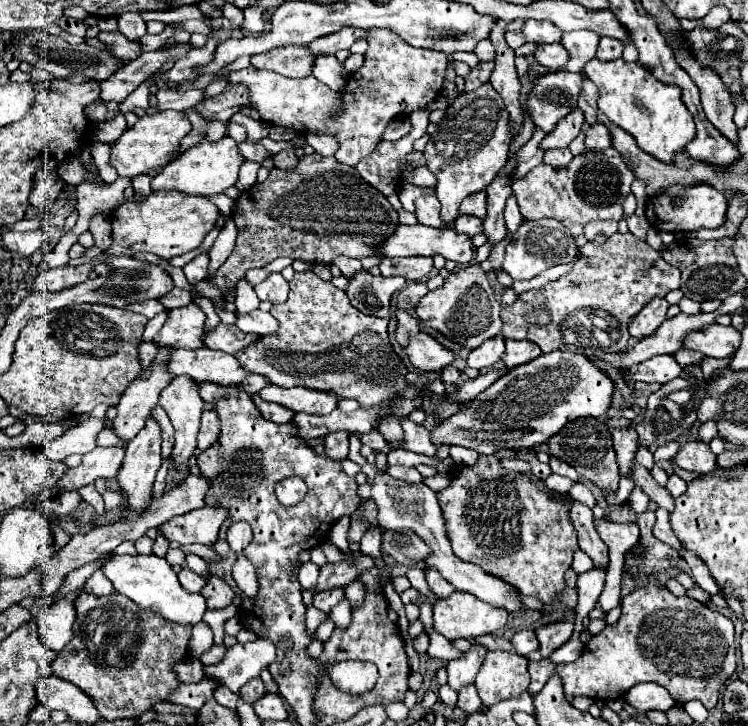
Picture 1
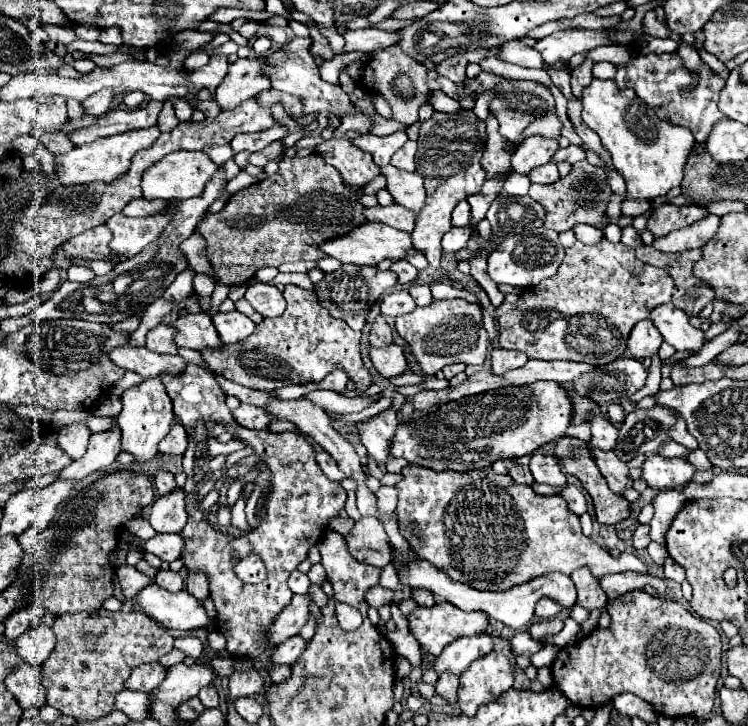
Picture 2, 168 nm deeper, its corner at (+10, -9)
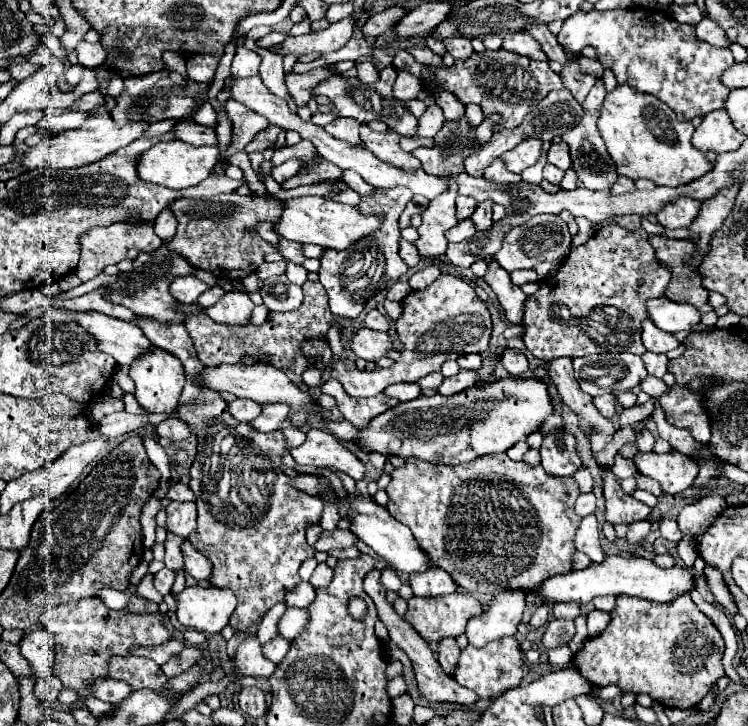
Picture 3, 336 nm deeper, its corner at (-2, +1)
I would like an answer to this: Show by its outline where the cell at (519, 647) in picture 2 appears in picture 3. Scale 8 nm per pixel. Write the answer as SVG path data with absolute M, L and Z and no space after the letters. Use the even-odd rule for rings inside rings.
M550 620L542 636L542 644L546 648L556 648L560 644L568 644L572 636L574 636L574 620Z

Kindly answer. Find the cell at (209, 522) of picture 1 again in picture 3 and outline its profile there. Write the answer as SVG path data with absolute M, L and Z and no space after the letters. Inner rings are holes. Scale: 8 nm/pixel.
M168 532L166 536L166 558L164 558L164 566L178 572L184 568L184 560L182 560L182 552L180 552L180 544L184 542L184 538L174 536L172 532Z

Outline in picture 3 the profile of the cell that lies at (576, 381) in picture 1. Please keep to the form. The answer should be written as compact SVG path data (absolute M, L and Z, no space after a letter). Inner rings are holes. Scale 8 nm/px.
M502 378L486 386L472 386L454 396L420 396L410 402L400 402L396 408L382 412L374 420L370 420L368 428L358 430L358 446L366 452L380 452L384 456L400 456L400 458L420 458L432 464L464 464L476 460L484 454L506 452L520 440L526 440L530 432L540 430L540 422L550 416L552 402L546 390L546 384L540 380L526 378Z

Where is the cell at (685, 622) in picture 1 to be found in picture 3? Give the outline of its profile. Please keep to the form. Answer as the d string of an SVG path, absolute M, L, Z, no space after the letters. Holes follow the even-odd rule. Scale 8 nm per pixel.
M688 594L668 604L652 604L650 600L618 596L616 608L610 612L610 616L612 620L606 630L598 638L588 640L584 648L574 656L576 668L592 686L616 684L622 692L646 692L654 702L670 708L692 708L700 704L700 700L708 694L710 686L724 676L724 640L712 620L696 608Z

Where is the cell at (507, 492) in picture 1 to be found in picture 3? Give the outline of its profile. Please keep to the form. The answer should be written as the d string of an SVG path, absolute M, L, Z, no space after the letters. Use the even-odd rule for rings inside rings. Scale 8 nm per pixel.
M492 454L492 456L480 456L468 464L458 464L458 466L430 464L424 460L410 458L410 460L406 460L406 466L396 468L390 474L390 478L392 478L390 484L386 486L386 494L390 496L390 502L386 508L388 508L390 516L396 518L398 522L406 524L412 530L412 536L418 542L420 550L424 550L428 554L430 566L446 570L452 576L452 580L460 588L464 588L468 594L498 594L508 588L512 588L512 590L514 588L520 588L520 590L540 588L540 580L546 580L548 576L558 576L558 574L572 570L572 554L576 552L574 550L574 534L580 526L580 518L574 514L574 502L576 502L576 496L580 496L580 490L578 490L578 484L572 476L562 476L562 478L548 476L544 472L544 468L540 468L540 466L528 466L526 462L514 462L506 454Z

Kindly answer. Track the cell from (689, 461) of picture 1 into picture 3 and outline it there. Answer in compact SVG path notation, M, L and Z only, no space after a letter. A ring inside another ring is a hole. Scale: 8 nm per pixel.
M670 450L666 454L638 452L634 456L634 464L640 474L660 482L662 490L672 496L690 488L698 474L698 466L686 454L680 454L676 450Z

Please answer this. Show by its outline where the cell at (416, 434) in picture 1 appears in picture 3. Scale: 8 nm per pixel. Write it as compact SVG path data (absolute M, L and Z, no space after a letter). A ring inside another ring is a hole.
M328 380L326 384L322 384L322 394L332 396L342 416L356 428L366 428L374 416L386 412L388 408L394 408L398 402L396 398L390 398L386 394L378 394L372 398L352 398L336 380Z

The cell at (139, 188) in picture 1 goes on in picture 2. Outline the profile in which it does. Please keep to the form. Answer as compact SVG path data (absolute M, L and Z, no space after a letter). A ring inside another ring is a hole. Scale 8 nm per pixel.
M134 198L128 206L124 206L122 214L126 214L126 216L152 216L152 214L164 210L166 204L168 202L164 202L164 200L152 200L152 202L148 202L144 198Z

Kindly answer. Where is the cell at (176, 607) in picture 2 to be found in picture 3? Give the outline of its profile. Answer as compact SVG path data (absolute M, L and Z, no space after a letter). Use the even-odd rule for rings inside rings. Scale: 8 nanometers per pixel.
M184 588L178 600L178 622L184 628L192 628L198 632L222 632L228 624L234 608L236 596L228 588Z

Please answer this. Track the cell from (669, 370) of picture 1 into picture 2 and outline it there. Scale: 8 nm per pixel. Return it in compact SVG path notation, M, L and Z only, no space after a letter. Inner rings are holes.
M636 358L614 360L600 370L584 374L574 380L574 390L580 396L588 396L598 404L620 402L638 392L648 378L648 370Z

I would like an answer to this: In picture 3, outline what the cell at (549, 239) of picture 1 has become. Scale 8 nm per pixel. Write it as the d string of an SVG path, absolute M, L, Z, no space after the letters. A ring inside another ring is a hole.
M538 214L538 216L530 218L526 224L514 226L502 238L502 248L496 252L496 262L506 272L514 272L514 270L532 268L538 262L560 260L560 256L568 250L570 240L572 240L572 236L568 232L568 226L566 226L566 222L560 216L556 216L556 214Z

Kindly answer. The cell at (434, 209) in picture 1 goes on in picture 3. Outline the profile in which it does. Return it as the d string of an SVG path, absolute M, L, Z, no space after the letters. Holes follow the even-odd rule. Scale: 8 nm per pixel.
M362 124L360 126L360 140L380 160L390 162L402 170L414 170L414 168L422 166L420 160L416 160L412 154L408 154L400 148L400 136L392 130L374 132L368 124Z

